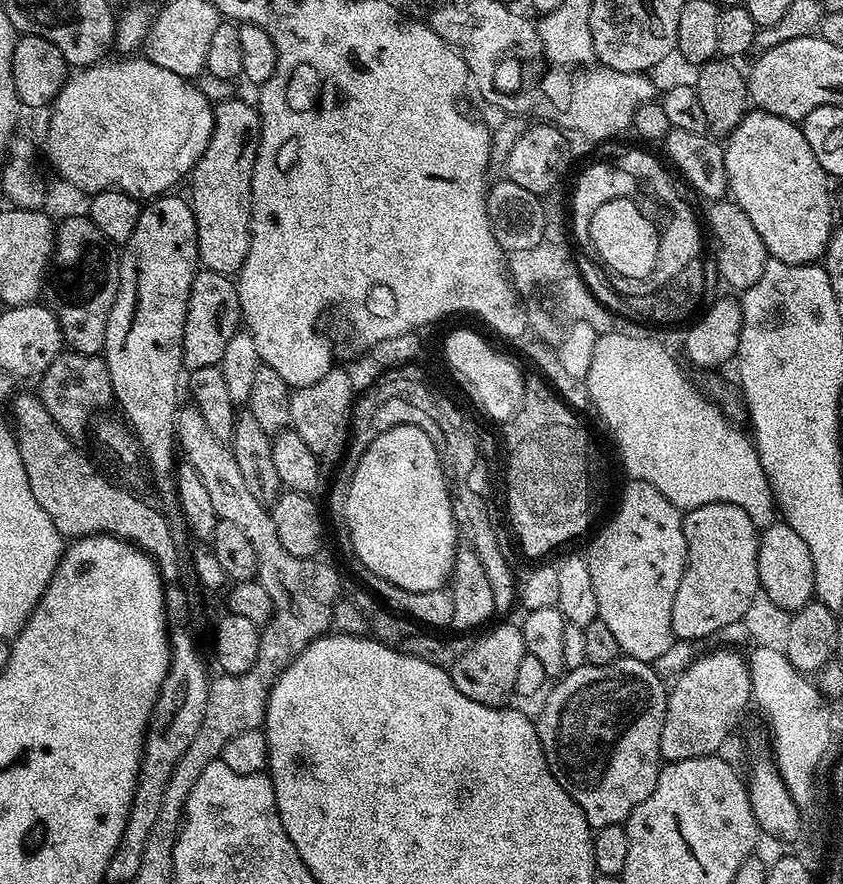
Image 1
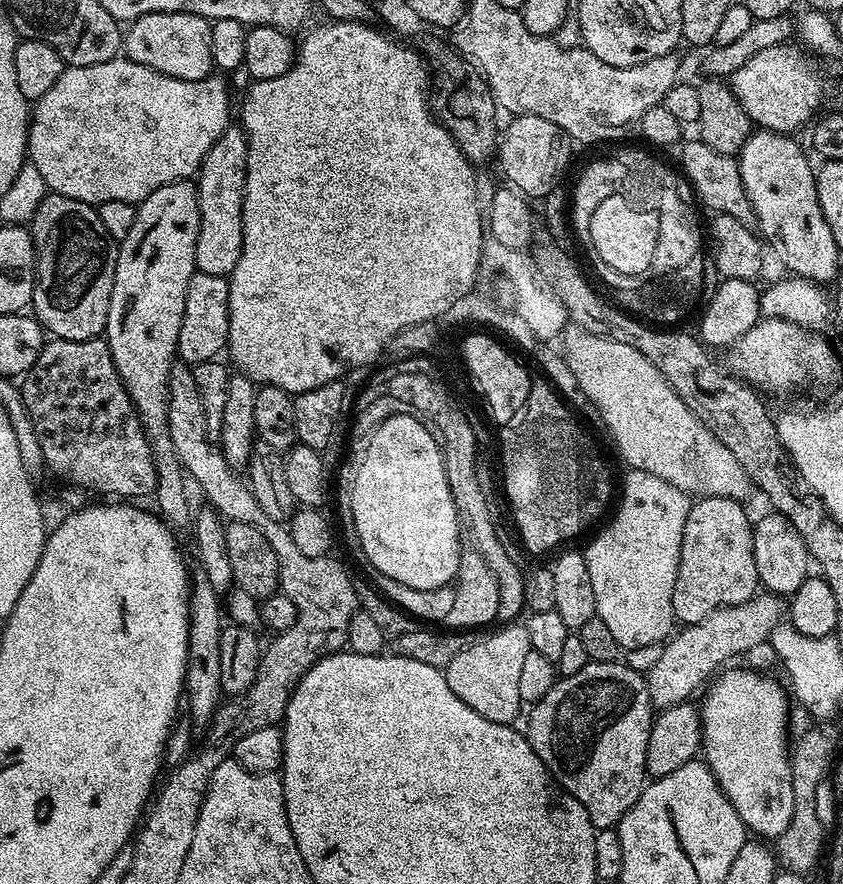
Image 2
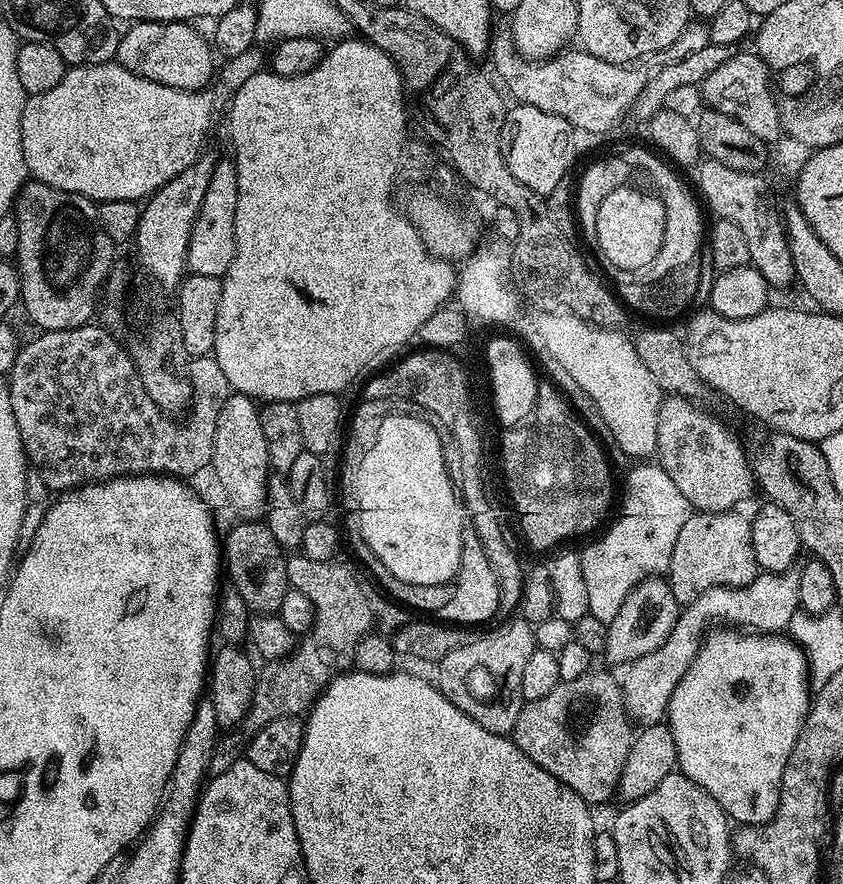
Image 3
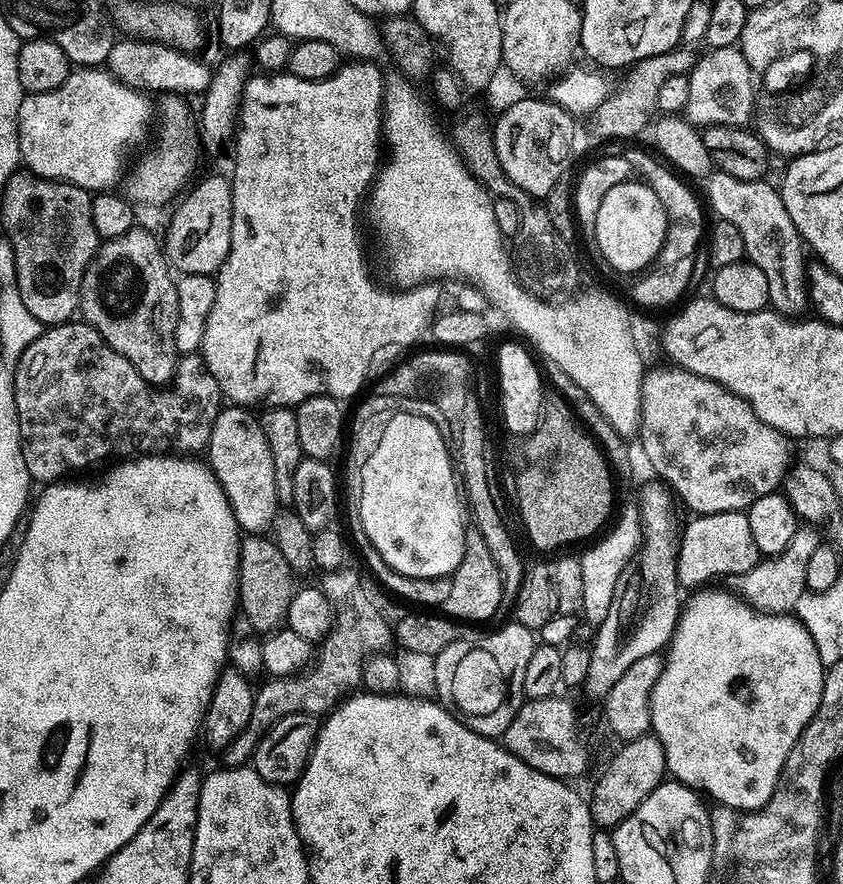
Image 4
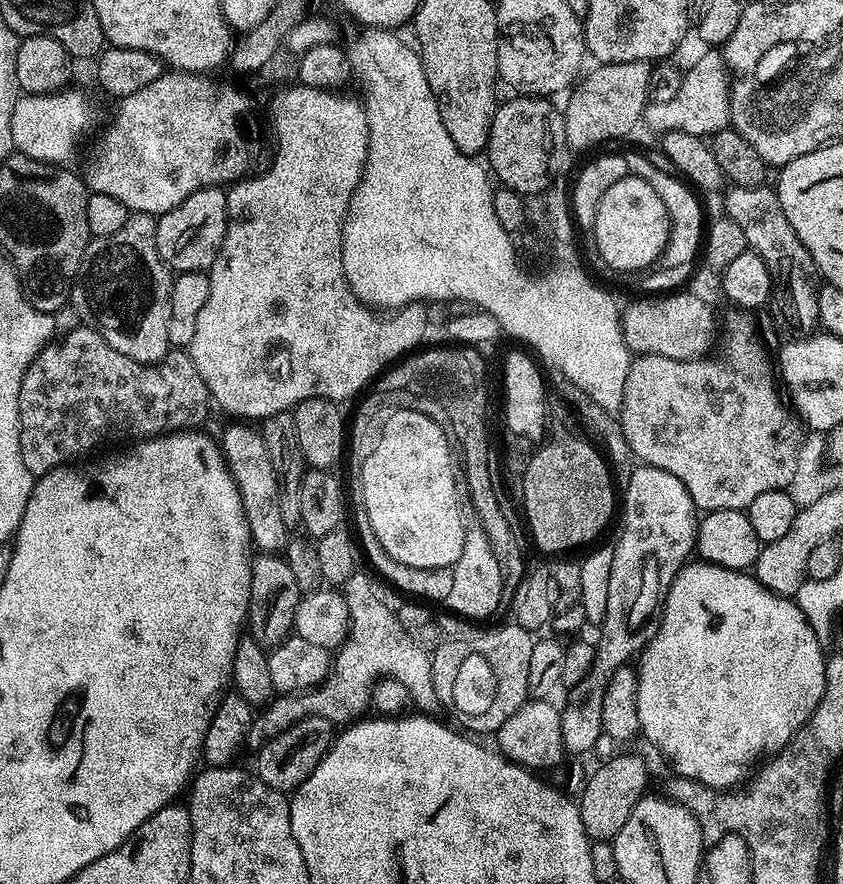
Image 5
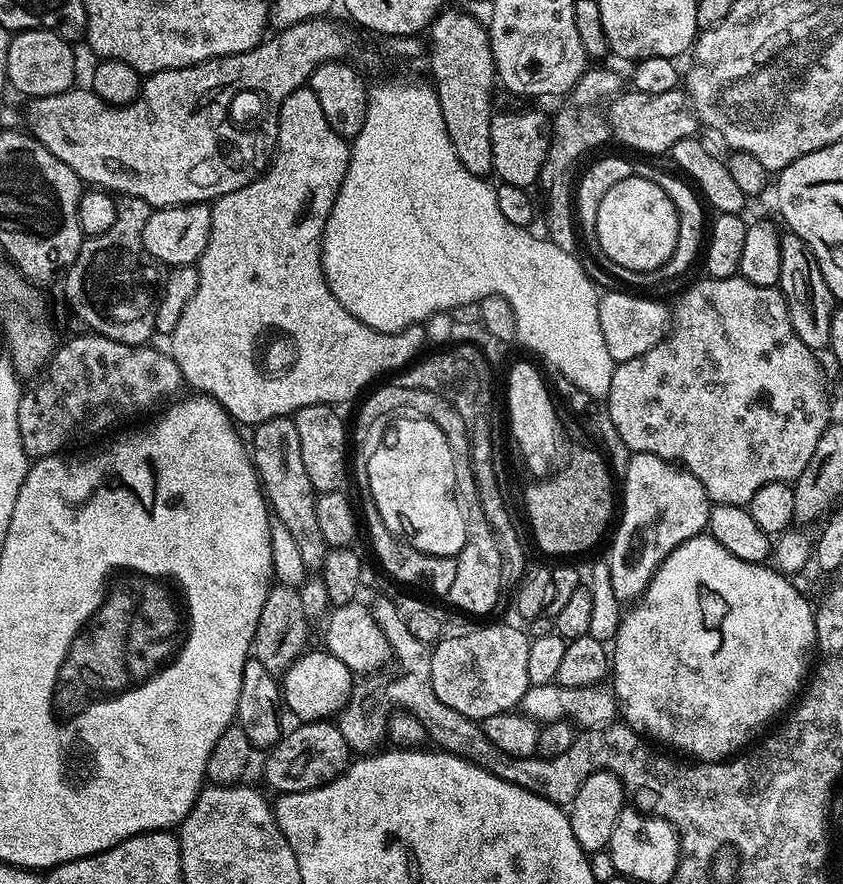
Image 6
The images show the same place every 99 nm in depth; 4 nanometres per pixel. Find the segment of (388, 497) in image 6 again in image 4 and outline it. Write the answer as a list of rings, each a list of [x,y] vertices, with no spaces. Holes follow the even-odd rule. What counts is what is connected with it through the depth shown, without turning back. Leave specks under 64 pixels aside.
[[[403,410],[396,412],[390,422],[386,422],[386,430],[382,434],[382,442],[368,455],[366,462],[361,466],[362,476],[362,528],[366,530],[366,538],[382,554],[384,561],[398,574],[406,574],[410,578],[438,578],[439,576],[451,577],[452,571],[462,562],[462,550],[464,549],[464,529],[466,527],[466,508],[462,503],[462,492],[458,487],[458,472],[454,467],[453,457],[450,455],[443,434],[430,418],[419,416],[413,412]]]

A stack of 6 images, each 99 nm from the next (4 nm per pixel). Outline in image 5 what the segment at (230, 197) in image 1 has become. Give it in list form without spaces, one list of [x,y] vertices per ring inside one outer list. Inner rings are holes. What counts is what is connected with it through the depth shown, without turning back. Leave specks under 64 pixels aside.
[[[223,187],[203,188],[156,221],[156,245],[160,259],[173,273],[207,272],[218,258],[228,225],[228,194]]]

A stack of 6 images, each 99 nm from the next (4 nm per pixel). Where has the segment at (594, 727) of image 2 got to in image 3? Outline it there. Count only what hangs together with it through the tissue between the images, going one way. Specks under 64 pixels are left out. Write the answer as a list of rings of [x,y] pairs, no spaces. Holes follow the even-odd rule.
[[[589,670],[582,678],[561,680],[546,698],[529,700],[518,714],[518,722],[514,722],[510,738],[530,758],[530,762],[538,762],[542,770],[554,774],[566,786],[570,786],[589,806],[604,804],[611,796],[617,795],[620,787],[622,766],[630,754],[630,746],[634,739],[634,725],[628,719],[624,708],[624,689],[621,681],[616,680],[608,672]]]

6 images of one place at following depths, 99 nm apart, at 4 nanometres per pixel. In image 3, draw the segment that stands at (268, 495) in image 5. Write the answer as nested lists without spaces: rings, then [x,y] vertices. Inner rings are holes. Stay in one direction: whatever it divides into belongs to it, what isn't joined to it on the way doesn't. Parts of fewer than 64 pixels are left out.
[[[229,394],[226,402],[220,405],[218,426],[214,426],[214,454],[211,456],[210,471],[216,475],[220,488],[226,499],[232,503],[232,508],[240,518],[256,518],[263,513],[264,499],[268,493],[268,478],[270,465],[266,454],[266,438],[262,434],[260,408],[257,401],[250,396]]]

